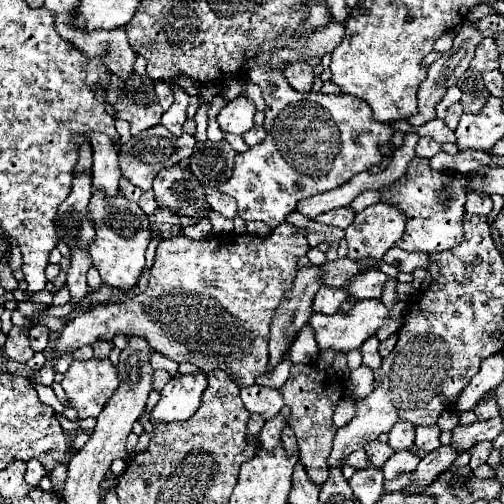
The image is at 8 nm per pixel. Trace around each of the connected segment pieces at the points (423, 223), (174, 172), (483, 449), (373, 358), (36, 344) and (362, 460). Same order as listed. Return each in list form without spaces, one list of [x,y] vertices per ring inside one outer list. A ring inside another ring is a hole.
[[[415,157],[408,166],[406,179],[399,181],[392,187],[384,187],[378,191],[380,201],[388,201],[388,205],[400,209],[406,215],[406,231],[402,239],[396,243],[396,247],[412,253],[412,251],[422,251],[422,253],[440,253],[446,249],[456,247],[464,239],[464,229],[462,229],[462,213],[465,212],[466,191],[462,189],[462,181],[454,181],[450,173],[446,171],[436,171],[430,167],[430,161],[425,158]],[[448,183],[448,189],[454,191],[454,203],[450,207],[440,207],[436,201],[436,193],[444,189]]]
[[[180,165],[164,169],[154,179],[154,195],[158,205],[176,209],[184,217],[196,217],[208,205],[202,183]]]
[[[480,441],[480,445],[474,445],[470,449],[470,469],[476,469],[478,465],[484,465],[488,461],[488,455],[492,451],[492,443],[490,441]]]
[[[370,335],[370,337],[362,343],[362,347],[360,347],[360,353],[362,353],[362,357],[364,357],[364,365],[368,365],[370,369],[378,369],[378,367],[380,367],[382,357],[378,355],[378,345],[380,345],[378,337],[376,337],[376,335]]]
[[[36,325],[30,329],[30,347],[34,351],[44,351],[46,345],[48,345],[48,327],[44,325]]]
[[[358,449],[358,451],[350,453],[350,455],[346,455],[346,457],[344,457],[344,463],[348,463],[348,465],[354,467],[354,469],[364,469],[370,461],[368,461],[364,449]]]

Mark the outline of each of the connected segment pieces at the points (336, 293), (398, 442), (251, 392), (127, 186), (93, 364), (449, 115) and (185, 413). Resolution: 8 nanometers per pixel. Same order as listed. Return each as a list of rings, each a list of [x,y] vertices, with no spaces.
[[[320,287],[314,299],[314,311],[324,313],[324,315],[334,315],[338,313],[338,307],[348,299],[348,293],[344,289],[334,289],[334,287]]]
[[[398,421],[390,431],[388,431],[388,445],[394,451],[410,449],[414,447],[414,425],[408,421]]]
[[[258,385],[244,387],[240,389],[240,395],[244,401],[244,407],[250,413],[260,413],[264,417],[278,415],[284,405],[282,395],[276,389],[268,389],[268,387],[258,387]]]
[[[120,179],[120,191],[130,199],[130,201],[136,201],[138,203],[138,199],[140,199],[140,195],[142,195],[142,189],[140,187],[136,187],[136,185],[132,185],[128,179]]]
[[[110,359],[74,361],[60,383],[80,419],[98,417],[118,387],[118,369]]]
[[[452,103],[446,111],[446,125],[450,127],[450,131],[456,131],[456,125],[460,121],[460,115],[462,115],[462,105],[460,103]]]
[[[196,371],[190,375],[174,375],[160,391],[160,401],[152,409],[152,423],[190,419],[198,411],[206,385],[208,377],[204,371]]]

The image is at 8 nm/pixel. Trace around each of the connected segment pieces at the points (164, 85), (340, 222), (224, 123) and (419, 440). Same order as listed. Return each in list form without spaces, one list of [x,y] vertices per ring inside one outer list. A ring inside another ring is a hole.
[[[156,81],[154,89],[156,89],[156,95],[158,95],[158,101],[160,101],[162,109],[166,111],[172,105],[172,101],[174,101],[172,99],[172,85],[168,81]]]
[[[344,207],[344,209],[336,209],[336,211],[328,211],[324,215],[318,215],[314,217],[314,221],[318,223],[324,223],[324,225],[334,225],[334,227],[340,227],[340,229],[346,229],[354,219],[354,213]]]
[[[240,95],[238,99],[228,101],[228,105],[218,113],[218,125],[226,133],[242,135],[254,127],[254,123],[252,123],[254,113],[256,113],[254,103],[248,97]]]
[[[428,425],[428,427],[416,427],[416,449],[420,453],[432,453],[440,447],[440,427]]]

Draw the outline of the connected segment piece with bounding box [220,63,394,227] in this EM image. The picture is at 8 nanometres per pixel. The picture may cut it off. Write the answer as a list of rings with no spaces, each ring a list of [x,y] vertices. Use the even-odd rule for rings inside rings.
[[[282,63],[278,67],[272,65],[256,65],[248,71],[246,81],[256,83],[262,89],[262,97],[266,99],[266,139],[252,147],[246,153],[236,155],[236,167],[232,179],[228,183],[220,185],[222,193],[228,193],[238,203],[238,215],[244,221],[264,221],[270,227],[280,225],[288,213],[296,209],[296,203],[306,197],[314,197],[324,191],[332,191],[346,181],[350,181],[354,175],[368,171],[372,165],[380,165],[382,153],[378,149],[380,143],[388,143],[394,135],[394,129],[390,123],[380,123],[372,117],[370,107],[354,99],[352,95],[321,94],[319,92],[300,93],[290,87],[290,83],[284,77],[284,69],[288,63]]]

